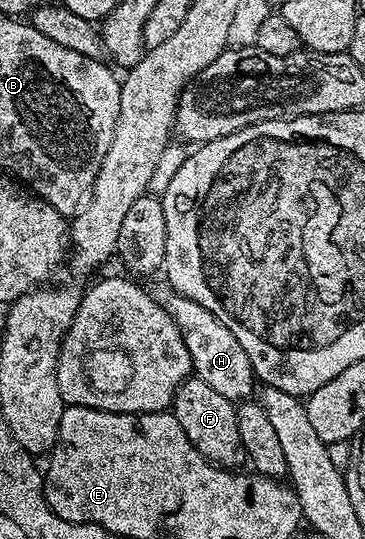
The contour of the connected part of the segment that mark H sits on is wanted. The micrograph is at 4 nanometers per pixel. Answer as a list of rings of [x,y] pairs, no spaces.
[[[170,287],[162,288],[154,290],[153,296],[177,323],[185,339],[185,347],[189,347],[194,376],[209,383],[209,387],[213,387],[213,391],[218,391],[220,395],[225,395],[225,399],[236,403],[248,400],[254,394],[251,392],[257,386],[257,378],[249,355],[245,355],[245,347],[237,343],[237,335],[233,335],[233,331],[229,331],[229,327],[225,327],[225,323],[217,320],[212,313],[205,311],[201,303],[193,303],[193,299]]]

